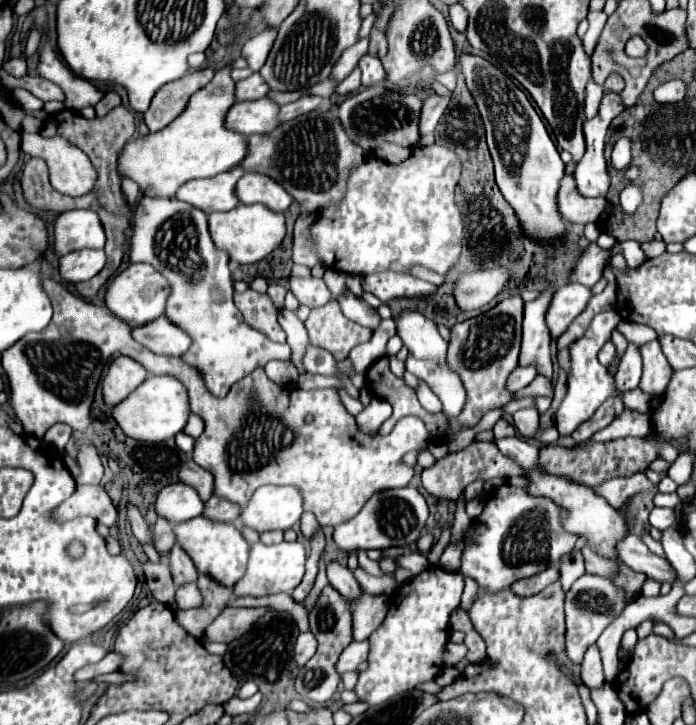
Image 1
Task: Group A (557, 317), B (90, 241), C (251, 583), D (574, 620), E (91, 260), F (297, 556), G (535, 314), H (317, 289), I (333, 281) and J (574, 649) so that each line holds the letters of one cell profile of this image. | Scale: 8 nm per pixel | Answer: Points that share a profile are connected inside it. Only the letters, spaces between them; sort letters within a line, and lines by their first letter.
A
B
C F
D J
E
G
H
I

